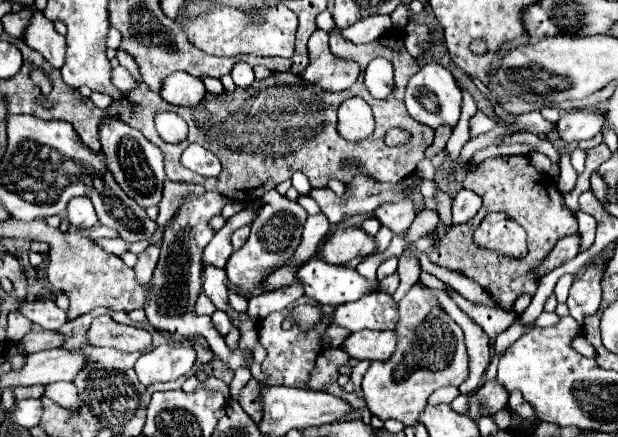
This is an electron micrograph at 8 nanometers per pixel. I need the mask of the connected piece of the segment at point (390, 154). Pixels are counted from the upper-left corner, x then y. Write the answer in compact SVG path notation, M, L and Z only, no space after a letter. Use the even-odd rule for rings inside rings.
M392 30L392 32L396 32L396 36L392 38L392 44L374 40L370 44L362 44L362 46L350 44L348 40L342 40L342 36L330 34L332 54L334 56L350 56L360 66L360 78L356 80L354 86L350 86L344 92L328 92L328 90L322 90L314 84L308 84L298 74L276 72L264 80L254 80L252 86L248 86L248 88L236 86L236 90L230 92L232 100L220 100L222 104L216 102L216 114L212 116L210 124L206 124L204 130L198 130L194 126L190 108L172 106L172 104L162 102L160 96L156 92L152 92L142 82L132 92L124 94L124 98L120 102L122 104L120 116L126 124L138 126L140 132L164 152L164 166L166 166L168 180L202 184L206 190L216 190L216 192L224 194L226 198L232 198L232 200L238 200L244 204L260 200L268 190L276 188L284 180L290 180L296 170L300 170L308 176L312 188L326 188L328 180L332 180L332 178L338 178L344 184L348 184L356 175L358 166L362 166L366 176L370 176L378 182L396 184L396 182L408 178L414 172L416 164L424 158L424 150L432 144L434 130L426 128L424 124L418 124L406 112L404 90L406 90L410 76L420 70L420 64L408 54L408 50L402 42L404 40L402 32L400 30ZM378 56L384 56L394 64L394 90L384 100L374 98L364 86L364 70ZM350 96L364 98L370 104L370 108L374 110L376 130L370 138L364 140L364 144L348 142L336 130L338 106ZM162 110L170 110L170 112L176 112L178 116L186 118L186 122L190 126L188 140L184 140L180 144L168 144L158 136L158 132L154 128L154 116ZM390 128L400 128L400 130L410 132L412 136L410 136L408 144L388 148L384 144L384 138ZM192 142L198 142L200 146L208 148L210 152L214 152L220 158L222 172L218 174L218 177L204 177L194 174L194 172L188 172L186 168L180 166L180 154ZM342 160L354 160L356 164L342 166Z

